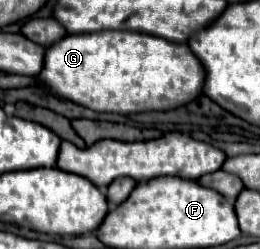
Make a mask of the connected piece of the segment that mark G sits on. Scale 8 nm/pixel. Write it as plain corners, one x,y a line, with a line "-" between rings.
95,31
65,35
45,49
45,61
39,77
61,97
99,113
167,111
193,101
201,93
201,63
189,55
189,47
185,47
185,43
173,43
165,41
163,37
137,31

